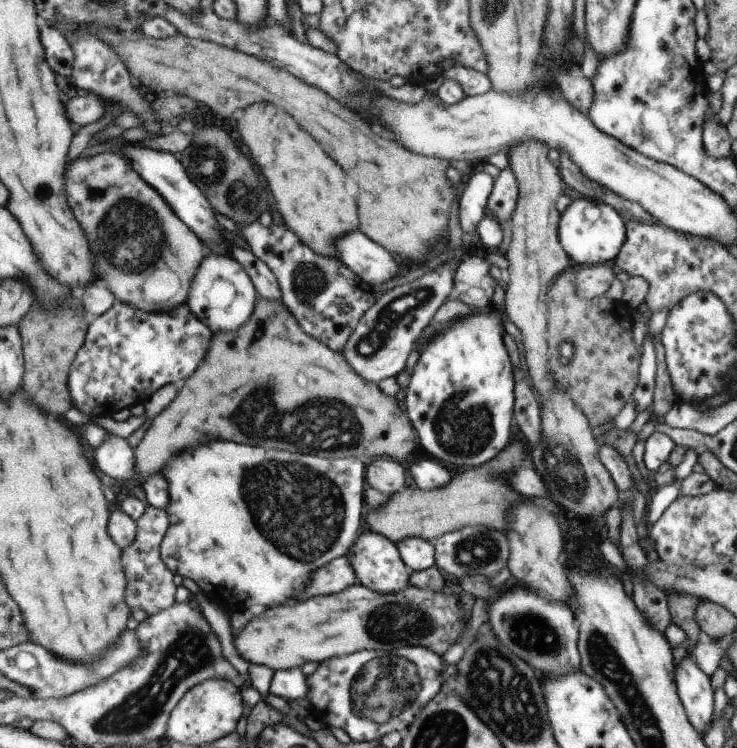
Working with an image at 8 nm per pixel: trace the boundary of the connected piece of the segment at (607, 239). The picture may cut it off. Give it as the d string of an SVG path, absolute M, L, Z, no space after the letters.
M575 199L565 208L559 219L558 237L562 241L571 262L577 264L601 264L615 258L626 238L626 224L621 214L604 202L589 202L589 199Z

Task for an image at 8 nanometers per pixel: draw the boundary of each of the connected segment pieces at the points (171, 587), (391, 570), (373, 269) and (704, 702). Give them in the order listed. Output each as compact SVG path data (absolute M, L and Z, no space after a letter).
M146 507L145 512L135 520L135 538L133 544L123 551L123 566L126 568L127 580L129 587L127 588L127 604L131 605L131 610L145 612L148 615L157 614L162 610L167 610L174 606L175 584L171 581L172 573L166 567L166 563L161 557L161 542L165 538L167 527L170 526L169 514L165 509L156 509Z
M366 529L359 532L358 539L355 540L354 546L350 548L350 552L347 552L345 558L355 574L355 580L373 592L393 594L410 584L412 570L406 567L406 563L399 556L397 545L377 532Z
M351 232L335 242L335 258L352 270L368 285L383 284L397 271L393 256L382 246L365 238L361 232Z
M686 655L674 668L678 697L690 723L701 732L706 732L710 727L713 712L709 678L697 668L695 661Z

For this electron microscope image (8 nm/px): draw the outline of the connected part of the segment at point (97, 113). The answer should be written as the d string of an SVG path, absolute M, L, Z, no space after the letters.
M93 92L82 93L80 95L72 95L73 98L69 98L69 102L66 104L67 116L73 124L79 124L79 126L87 126L87 124L93 124L97 122L99 118L103 118L105 109L108 104L103 98L95 96Z

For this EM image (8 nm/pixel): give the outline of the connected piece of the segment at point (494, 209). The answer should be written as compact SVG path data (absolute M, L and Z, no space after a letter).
M506 167L499 171L497 178L493 180L486 208L491 212L491 218L498 224L509 220L516 205L518 188L514 174Z

